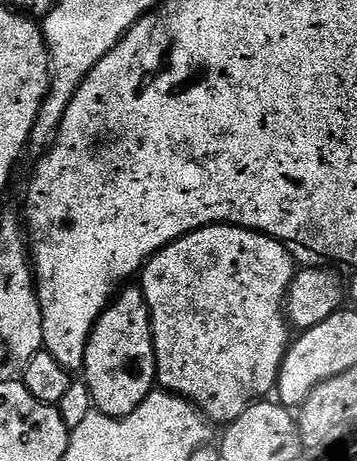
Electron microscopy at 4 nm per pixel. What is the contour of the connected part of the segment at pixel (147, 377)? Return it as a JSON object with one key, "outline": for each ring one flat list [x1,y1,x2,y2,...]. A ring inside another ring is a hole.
{"outline":[[125,287,110,301,89,336,83,380,91,391,94,410,108,417,126,417,154,392,157,364,147,299,140,288]]}

